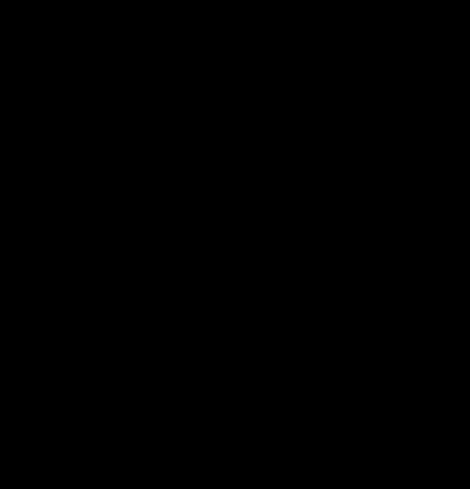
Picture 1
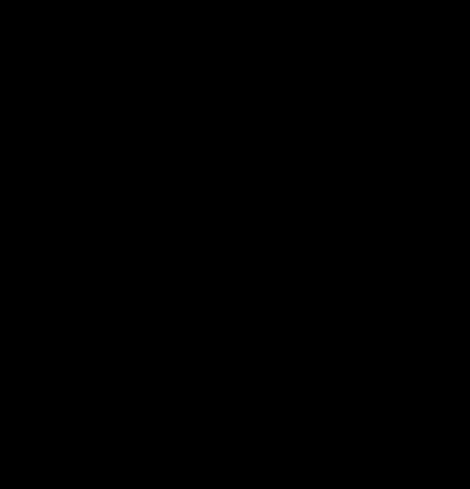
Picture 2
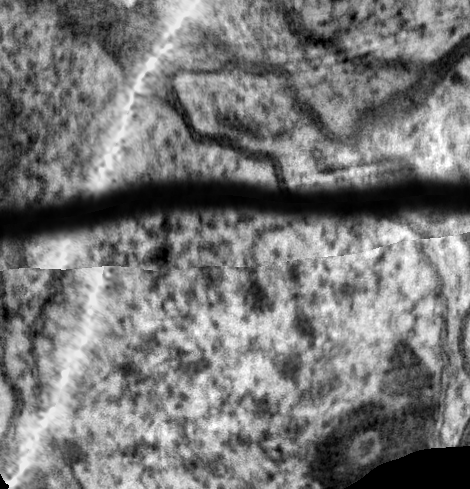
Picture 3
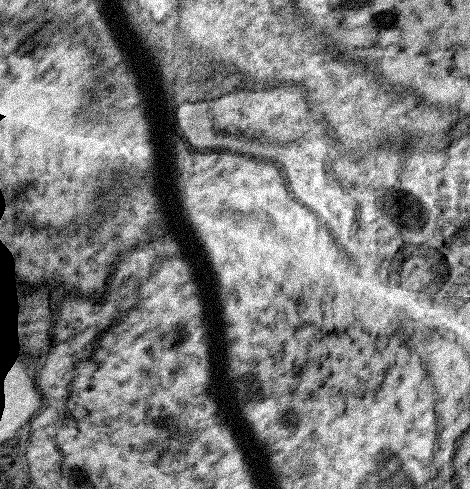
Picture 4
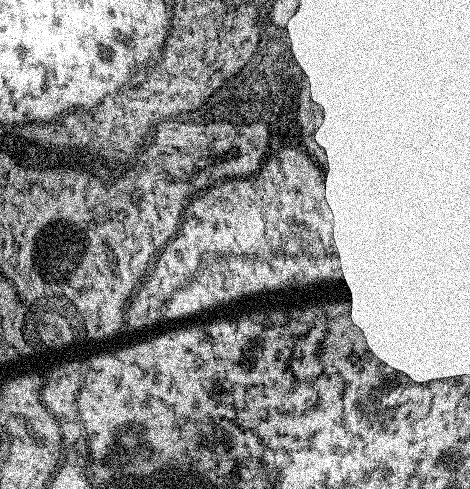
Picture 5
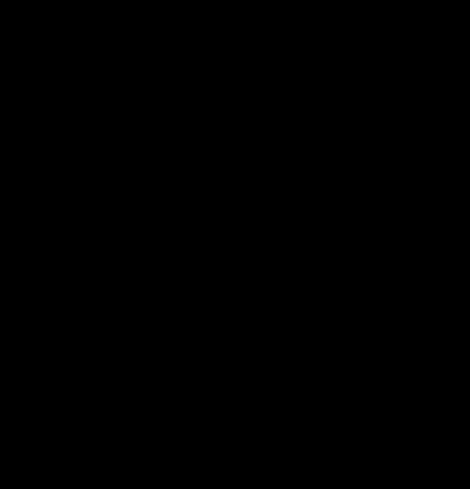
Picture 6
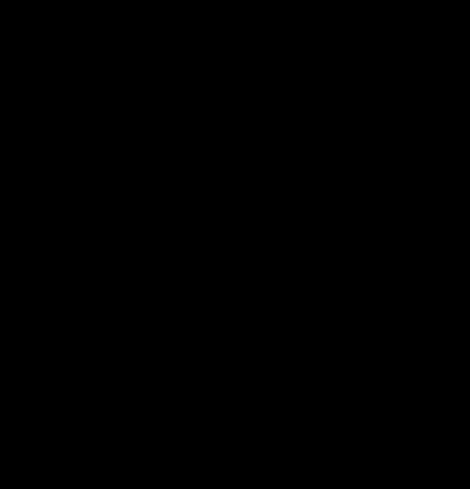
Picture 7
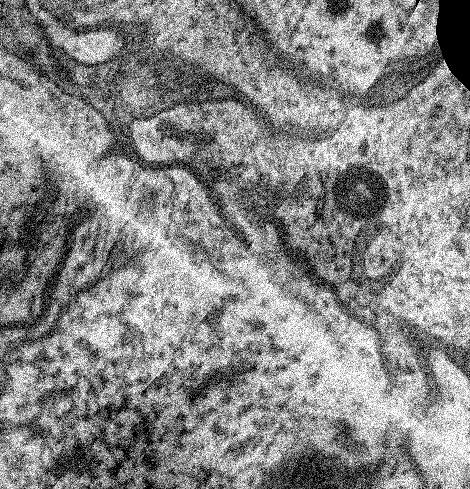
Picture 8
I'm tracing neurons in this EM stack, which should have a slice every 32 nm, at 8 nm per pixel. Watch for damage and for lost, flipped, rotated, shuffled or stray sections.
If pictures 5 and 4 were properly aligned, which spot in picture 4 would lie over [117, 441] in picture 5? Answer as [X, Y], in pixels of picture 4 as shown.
[399, 468]

